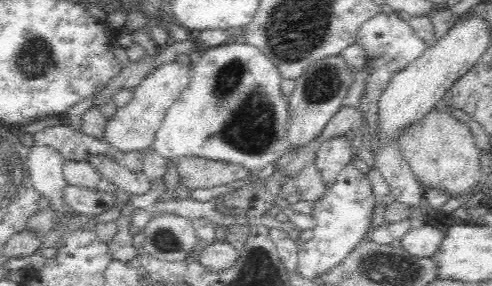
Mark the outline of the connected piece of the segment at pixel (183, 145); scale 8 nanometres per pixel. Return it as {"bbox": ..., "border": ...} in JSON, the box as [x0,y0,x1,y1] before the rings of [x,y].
{"bbox":[146,40,289,177],"border":[[[238,40],[238,42],[228,42],[211,49],[205,48],[202,52],[197,54],[194,70],[192,70],[192,78],[190,84],[188,84],[188,88],[183,90],[180,99],[177,102],[174,102],[172,107],[168,109],[163,123],[153,136],[153,141],[146,149],[159,154],[167,161],[177,161],[178,159],[186,157],[202,157],[222,162],[231,162],[232,164],[242,165],[246,170],[248,170],[248,172],[250,172],[252,177],[257,177],[262,168],[264,168],[264,166],[268,166],[268,164],[272,164],[272,162],[276,162],[289,145],[287,139],[289,110],[288,103],[286,103],[289,99],[286,100],[284,98],[285,95],[280,89],[280,84],[283,79],[284,78],[280,76],[276,65],[263,53],[263,51],[254,45]]]}

